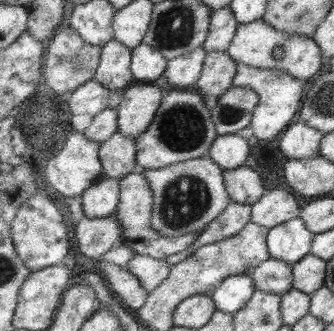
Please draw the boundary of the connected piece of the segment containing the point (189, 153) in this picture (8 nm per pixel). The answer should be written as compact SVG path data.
M173 88L165 93L164 102L157 111L153 124L136 139L138 167L161 169L174 163L205 158L209 156L213 143L219 136L216 124L212 121L212 112L207 109L203 95Z

